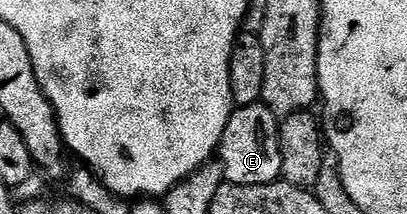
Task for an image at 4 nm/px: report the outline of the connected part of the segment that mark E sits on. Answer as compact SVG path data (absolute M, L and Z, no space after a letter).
M258 104L234 109L221 137L219 161L225 169L226 182L231 184L271 184L281 178L281 127L269 106Z

